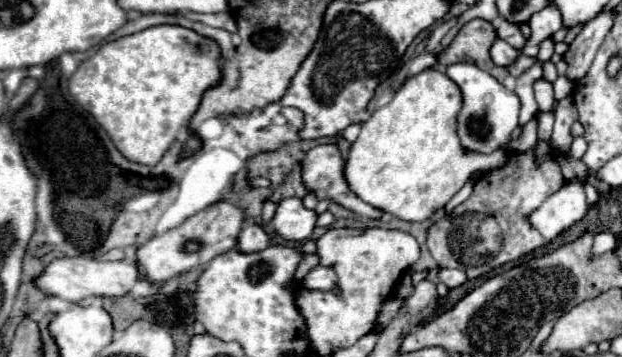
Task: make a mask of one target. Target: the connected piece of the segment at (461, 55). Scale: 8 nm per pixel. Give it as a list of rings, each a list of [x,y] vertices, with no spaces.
[[[474,19],[474,21],[466,23],[460,29],[460,33],[456,35],[456,39],[450,43],[450,47],[446,47],[440,53],[440,63],[444,63],[444,65],[458,63],[458,61],[474,63],[476,67],[490,73],[498,81],[504,81],[508,77],[508,67],[494,65],[492,57],[490,57],[490,47],[496,39],[498,39],[498,35],[490,21]]]

